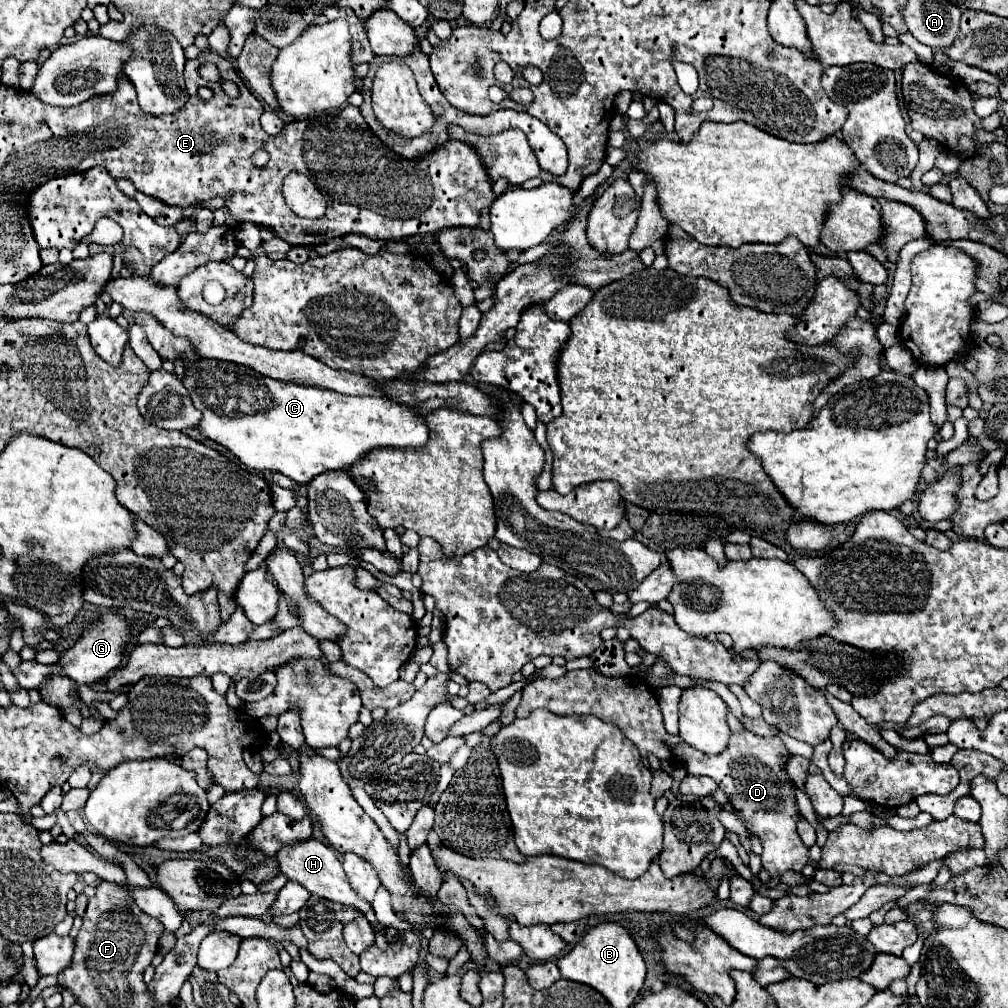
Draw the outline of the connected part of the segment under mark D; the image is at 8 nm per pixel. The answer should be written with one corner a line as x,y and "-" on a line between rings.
594,669
568,671
558,679
536,679
528,683
522,689
522,701
516,707
516,717
528,717
538,707
558,715
596,715
602,721
616,725
638,747
642,757
656,755
658,759
682,765
686,773
694,777
712,777
730,797
732,807
750,821
746,829
762,839
762,865
770,877
780,877
788,869
802,871
802,867
808,863
808,849
796,833
796,819
800,813
794,803
794,789
780,773
780,763
788,761
790,757
780,737
760,737
750,731
742,731
742,735
732,735
732,743
720,755
700,753
684,743
680,735
670,735
664,729
656,693
648,687
642,675
606,677

